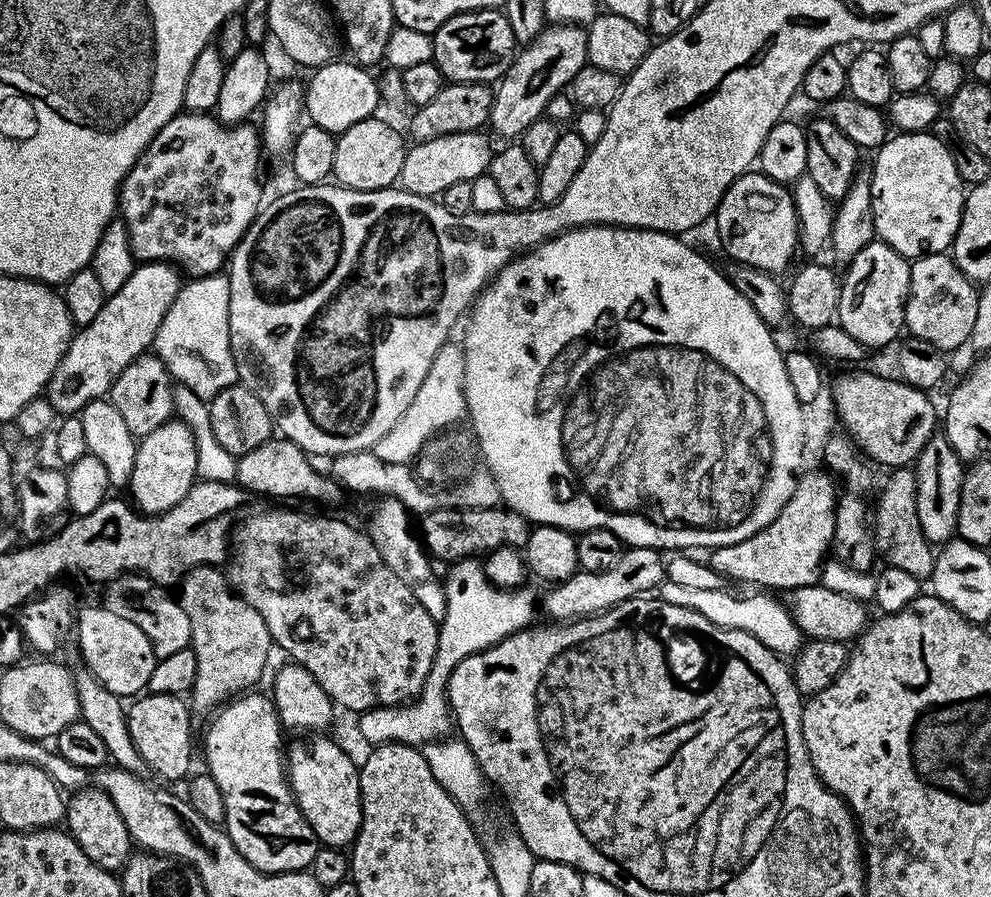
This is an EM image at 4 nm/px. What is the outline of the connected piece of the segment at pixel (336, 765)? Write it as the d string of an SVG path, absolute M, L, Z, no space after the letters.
M308 734L293 740L286 748L286 775L296 804L323 847L347 849L362 822L357 761L352 761L328 734Z

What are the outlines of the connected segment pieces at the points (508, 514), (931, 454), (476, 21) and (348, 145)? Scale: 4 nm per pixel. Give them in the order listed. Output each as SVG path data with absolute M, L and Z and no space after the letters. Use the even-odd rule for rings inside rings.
M506 506L478 510L440 508L421 519L420 530L430 554L443 561L460 560L482 552L488 554L503 547L525 547L530 524L524 516Z
M937 434L926 442L922 454L914 465L916 473L916 497L918 498L918 522L922 522L922 534L926 534L928 543L943 546L956 536L958 506L962 494L962 482L966 471L965 461L950 446L950 442Z
M480 8L477 12L463 12L438 26L431 33L432 38L432 60L438 66L438 70L445 81L453 84L486 84L491 85L499 81L509 68L512 61L518 55L518 45L514 38L514 30L510 30L510 22L503 11L495 8Z
M376 119L354 122L354 126L336 136L332 176L341 188L373 192L391 188L399 181L406 151L405 137L400 137L386 121Z

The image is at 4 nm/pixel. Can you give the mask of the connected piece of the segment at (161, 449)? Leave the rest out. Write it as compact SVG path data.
M168 420L158 430L139 437L134 458L134 470L130 477L131 499L135 507L145 514L169 512L197 483L198 454L194 446L194 434L181 420Z

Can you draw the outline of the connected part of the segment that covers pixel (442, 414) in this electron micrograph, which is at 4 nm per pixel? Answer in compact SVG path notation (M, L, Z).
M449 342L444 344L434 354L430 362L430 371L418 386L418 394L414 394L414 402L406 406L406 414L386 430L386 434L376 443L375 452L382 462L398 462L408 464L415 461L420 451L433 436L451 429L452 424L459 416L466 412L464 402L464 375L466 374L466 362L464 361L464 349L459 343Z

